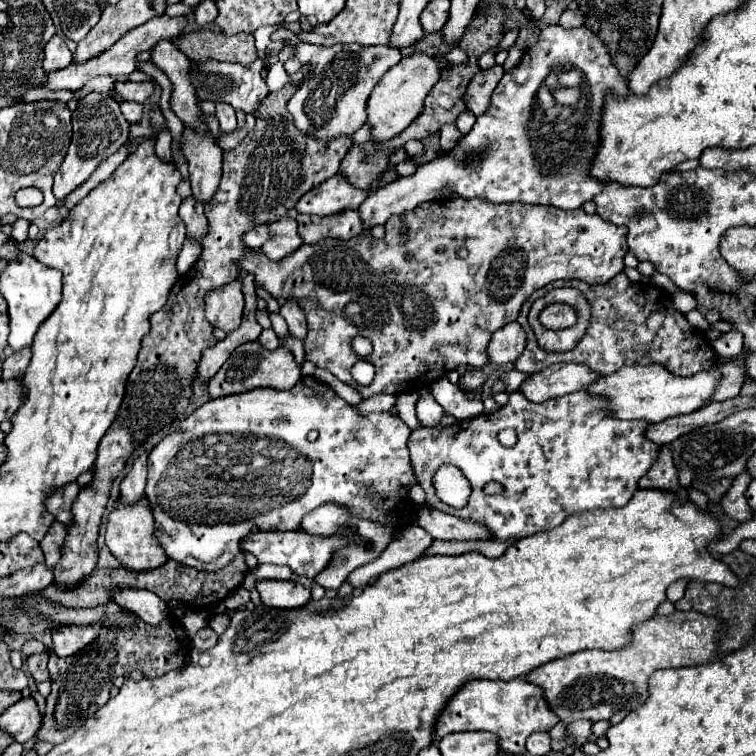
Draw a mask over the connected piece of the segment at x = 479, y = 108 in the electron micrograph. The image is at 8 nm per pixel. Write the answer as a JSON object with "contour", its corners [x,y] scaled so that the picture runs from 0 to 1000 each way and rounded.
{"contour":[[[652,87],[647,93],[634,93],[623,103],[618,122],[615,122],[615,138],[628,153],[634,153],[634,151],[639,151],[639,146],[644,146],[647,130],[665,98],[668,98],[665,87]]]}

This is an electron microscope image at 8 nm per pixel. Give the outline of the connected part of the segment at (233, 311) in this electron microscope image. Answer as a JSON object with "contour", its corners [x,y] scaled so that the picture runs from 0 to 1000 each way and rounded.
{"contour":[[[316,370],[271,389],[271,418],[279,426],[279,431],[306,439],[316,431],[319,415],[321,415],[321,389]]]}

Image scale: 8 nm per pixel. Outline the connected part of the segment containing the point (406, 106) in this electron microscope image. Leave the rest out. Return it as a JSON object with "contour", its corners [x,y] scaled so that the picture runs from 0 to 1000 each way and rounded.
{"contour":[[[549,69],[533,77],[520,90],[515,90],[504,103],[504,108],[491,122],[485,138],[485,161],[493,167],[491,185],[507,188],[530,177],[554,153],[554,146],[560,146],[560,132],[567,124],[567,119],[581,108],[581,101],[583,101],[583,90],[578,85],[578,77],[560,69]]]}

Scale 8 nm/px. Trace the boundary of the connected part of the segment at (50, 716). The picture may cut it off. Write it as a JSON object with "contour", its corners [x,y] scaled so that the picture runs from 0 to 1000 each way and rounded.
{"contour":[[[221,815],[208,828],[192,825],[187,817],[181,817],[176,825],[136,831],[126,849],[115,852],[110,860],[104,860],[102,865],[89,868],[89,870],[81,870],[81,868],[65,862],[65,889],[67,889],[67,910],[70,913],[62,923],[62,942],[57,950],[57,960],[49,971],[49,979],[62,979],[70,984],[86,981],[94,971],[99,971],[99,966],[112,955],[112,950],[120,950],[120,944],[126,944],[126,939],[131,939],[144,926],[144,915],[157,894],[168,894],[176,886],[184,886],[194,897],[208,897],[226,886],[234,886],[242,881],[242,876],[247,873],[247,868],[253,862],[250,852],[253,852],[253,844],[242,833],[242,825],[237,820],[231,820],[229,815]]]}

